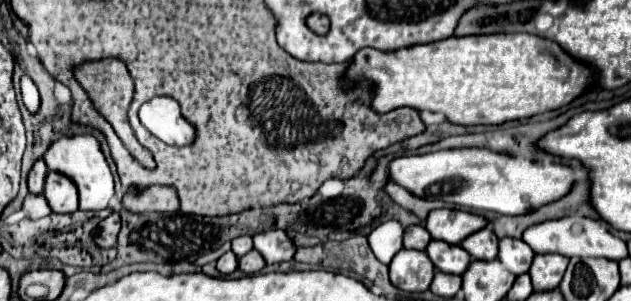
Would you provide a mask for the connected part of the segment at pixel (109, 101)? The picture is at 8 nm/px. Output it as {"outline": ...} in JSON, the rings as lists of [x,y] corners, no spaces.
{"outline":[[[102,58],[102,60],[88,60],[74,68],[74,78],[80,82],[80,86],[88,92],[90,100],[94,102],[94,108],[108,120],[108,124],[114,128],[116,136],[122,140],[126,150],[144,166],[144,168],[156,168],[152,154],[136,140],[134,130],[128,124],[128,108],[132,104],[134,96],[134,80],[128,74],[128,68],[118,58]]]}

